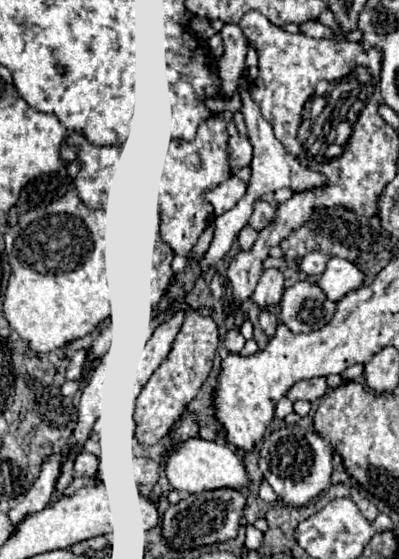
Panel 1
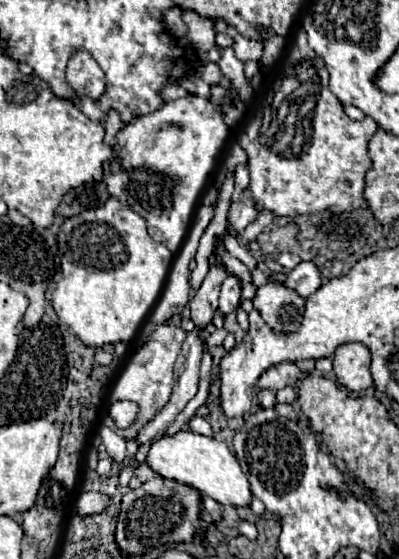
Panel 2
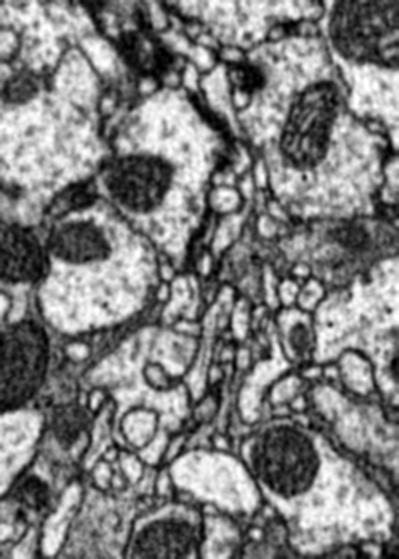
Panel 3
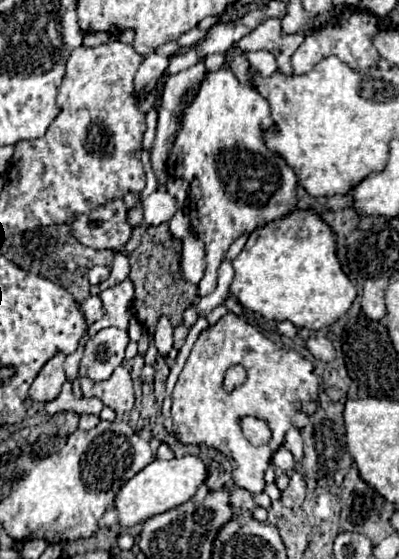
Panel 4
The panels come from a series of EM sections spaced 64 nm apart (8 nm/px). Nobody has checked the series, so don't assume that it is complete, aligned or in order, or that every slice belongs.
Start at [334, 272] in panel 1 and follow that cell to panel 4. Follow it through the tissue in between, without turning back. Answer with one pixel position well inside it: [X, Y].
[93, 309]

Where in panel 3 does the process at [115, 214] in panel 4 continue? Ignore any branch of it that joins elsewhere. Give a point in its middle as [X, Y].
[267, 228]

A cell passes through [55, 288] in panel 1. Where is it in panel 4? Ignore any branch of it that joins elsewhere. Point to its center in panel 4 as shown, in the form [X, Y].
[284, 273]

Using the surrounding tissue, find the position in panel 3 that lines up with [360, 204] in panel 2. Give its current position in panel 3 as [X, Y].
[363, 212]

